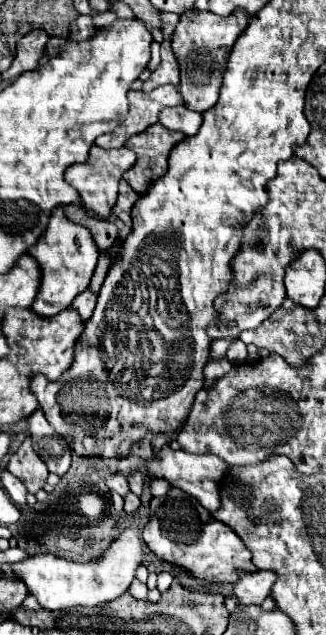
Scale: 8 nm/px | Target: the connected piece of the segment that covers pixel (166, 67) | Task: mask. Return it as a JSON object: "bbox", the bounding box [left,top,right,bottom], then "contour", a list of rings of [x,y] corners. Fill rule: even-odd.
{"bbox":[142,34,180,92],"contour":[[[164,34],[164,44],[162,44],[162,62],[160,66],[150,74],[150,78],[142,84],[142,90],[144,92],[150,92],[162,84],[174,84],[178,86],[180,84],[180,68],[178,68],[178,62],[174,58],[174,52],[170,48],[170,40],[172,40],[172,34]]]}

